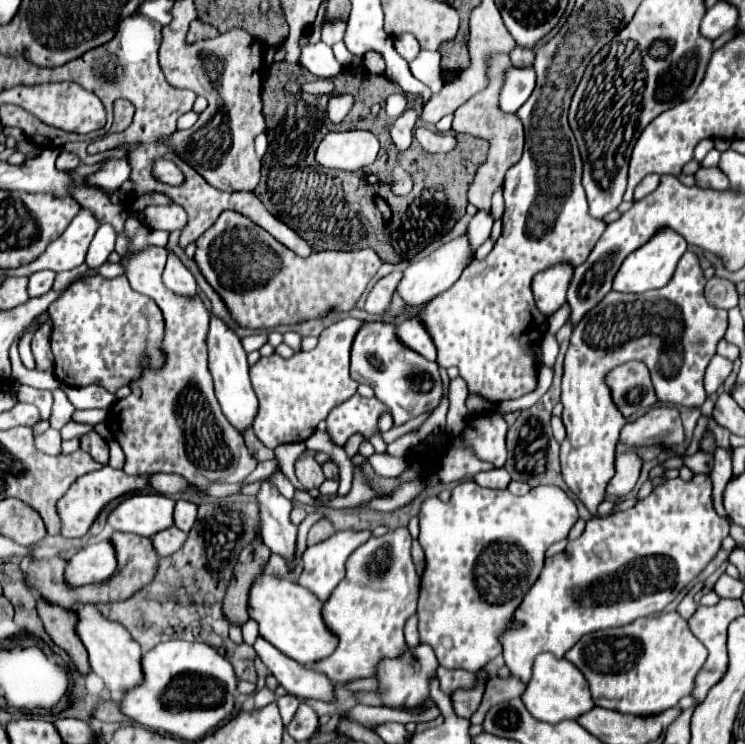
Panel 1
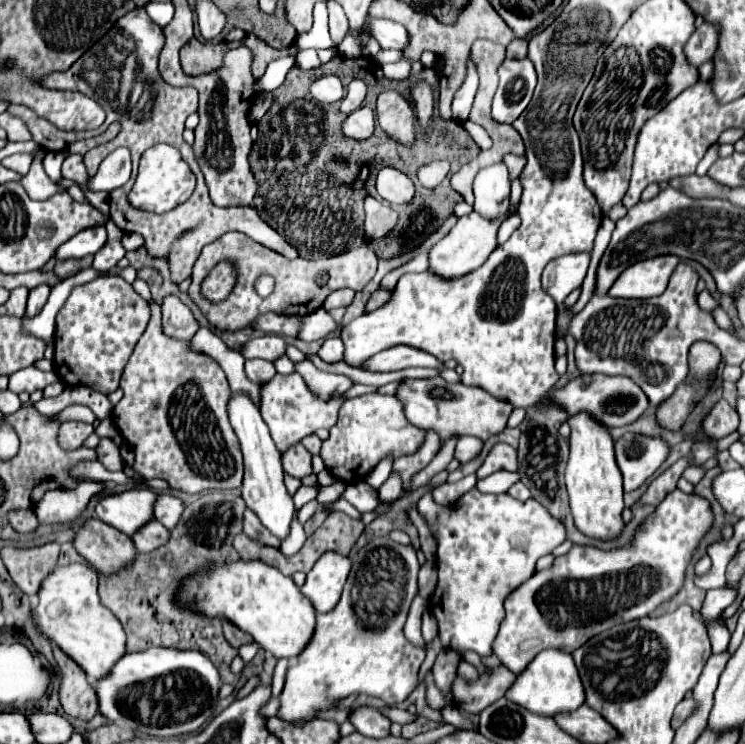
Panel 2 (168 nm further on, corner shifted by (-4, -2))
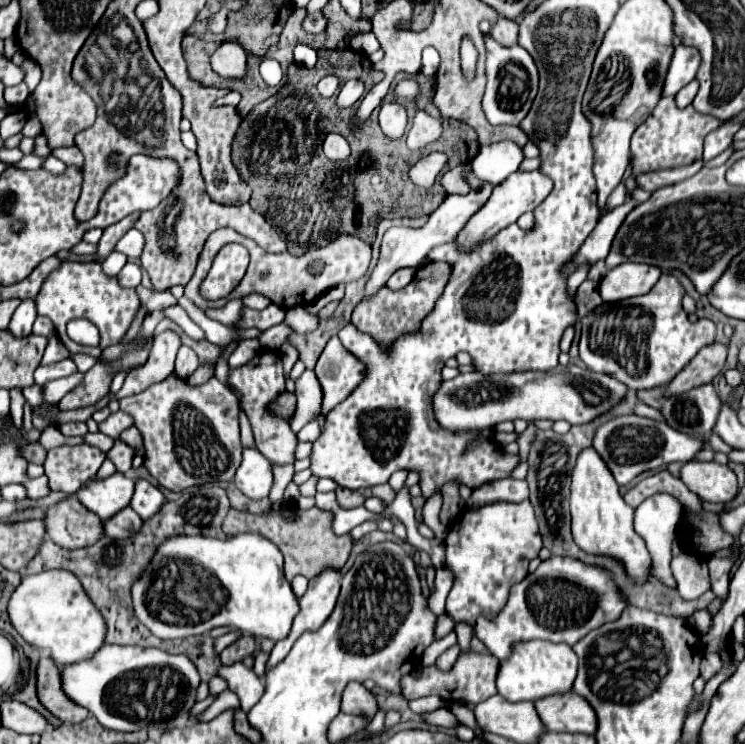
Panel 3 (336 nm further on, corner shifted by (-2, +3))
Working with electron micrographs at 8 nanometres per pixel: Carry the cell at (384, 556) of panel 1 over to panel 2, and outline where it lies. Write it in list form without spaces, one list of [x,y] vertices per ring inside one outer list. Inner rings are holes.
[[[388,537],[372,539],[358,551],[352,571],[344,585],[344,593],[334,611],[316,617],[314,635],[304,651],[296,657],[286,673],[286,683],[280,695],[278,719],[286,723],[306,723],[318,717],[320,711],[336,709],[336,705],[352,693],[368,693],[380,697],[386,705],[404,703],[418,685],[418,671],[424,661],[424,649],[418,649],[404,637],[408,607],[418,593],[418,559],[414,547],[404,547]]]

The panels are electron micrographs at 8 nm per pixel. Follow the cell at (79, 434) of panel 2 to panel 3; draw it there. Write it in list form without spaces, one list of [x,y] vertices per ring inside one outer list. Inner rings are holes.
[[[70,422],[70,424],[60,426],[60,432],[66,436],[84,436],[88,432],[88,428],[84,422]]]

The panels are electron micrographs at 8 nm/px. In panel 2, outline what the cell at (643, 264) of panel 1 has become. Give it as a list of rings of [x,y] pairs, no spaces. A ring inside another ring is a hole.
[[[674,255],[634,263],[614,281],[608,295],[620,299],[648,299],[662,295],[676,265],[678,257]]]

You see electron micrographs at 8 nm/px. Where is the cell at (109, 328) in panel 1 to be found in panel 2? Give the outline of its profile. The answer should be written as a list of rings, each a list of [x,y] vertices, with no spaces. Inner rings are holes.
[[[102,275],[96,277],[84,285],[76,285],[62,309],[56,315],[56,333],[54,333],[54,369],[58,371],[58,377],[62,383],[70,387],[88,385],[100,393],[110,393],[118,389],[120,375],[142,337],[146,325],[150,319],[150,307],[148,303],[132,289],[130,283],[126,283],[120,275]]]

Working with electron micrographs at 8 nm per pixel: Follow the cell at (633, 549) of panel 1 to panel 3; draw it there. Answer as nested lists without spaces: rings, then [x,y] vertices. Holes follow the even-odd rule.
[[[550,556],[536,572],[512,586],[510,598],[496,620],[478,618],[474,634],[498,660],[508,660],[512,656],[512,646],[524,640],[540,638],[574,646],[590,630],[620,618],[626,606],[628,600],[620,592],[610,570],[572,556]]]

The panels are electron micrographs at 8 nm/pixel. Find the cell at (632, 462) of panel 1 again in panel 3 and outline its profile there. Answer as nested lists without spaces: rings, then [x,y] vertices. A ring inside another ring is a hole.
[[[632,414],[632,416],[614,418],[614,420],[608,420],[606,424],[602,424],[596,430],[592,446],[604,458],[604,462],[608,464],[616,482],[620,486],[624,486],[646,470],[656,470],[670,462],[688,462],[688,460],[696,458],[696,454],[702,450],[704,444],[690,438],[688,434],[676,432],[668,424]]]

